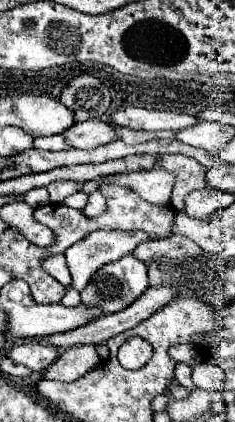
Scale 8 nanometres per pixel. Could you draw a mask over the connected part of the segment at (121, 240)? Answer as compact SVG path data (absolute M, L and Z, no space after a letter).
M94 230L66 250L68 268L72 274L72 288L82 292L90 276L104 264L120 260L138 244L148 240L144 232L106 232Z

